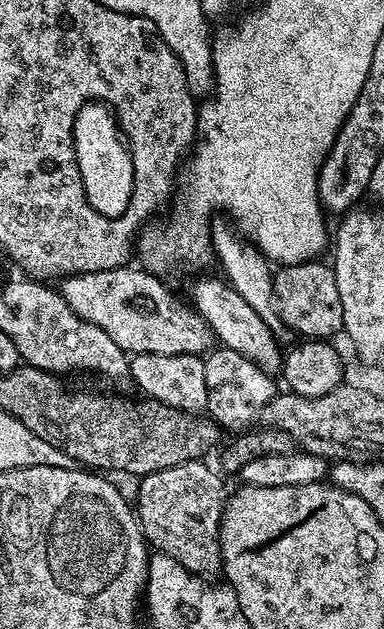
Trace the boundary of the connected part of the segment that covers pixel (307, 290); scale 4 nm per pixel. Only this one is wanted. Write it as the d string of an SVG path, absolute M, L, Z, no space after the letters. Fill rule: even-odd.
M310 261L300 263L294 267L281 267L273 275L273 302L277 308L277 315L281 318L282 324L293 331L298 331L301 337L308 337L310 340L320 340L322 337L333 337L337 331L343 328L343 304L339 298L339 285L335 285L335 273L328 262Z

